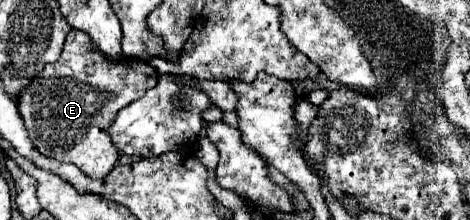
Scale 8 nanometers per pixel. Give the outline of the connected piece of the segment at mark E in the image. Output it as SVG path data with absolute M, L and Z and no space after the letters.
M71 30L59 60L47 64L23 90L17 108L33 146L41 154L59 162L77 164L91 178L103 178L119 160L119 150L109 134L117 112L139 100L145 90L153 88L159 72L155 72L149 62L137 58L125 58L119 64L109 62L105 56L89 52L89 40L91 38L85 32Z

